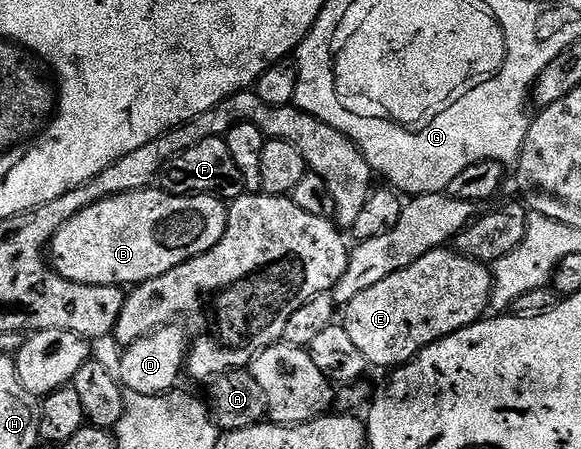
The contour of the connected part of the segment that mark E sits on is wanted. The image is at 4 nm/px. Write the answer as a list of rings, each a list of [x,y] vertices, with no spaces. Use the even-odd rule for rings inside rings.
[[[445,246],[432,253],[424,253],[424,257],[420,257],[420,261],[412,261],[408,269],[400,269],[400,273],[392,273],[392,277],[384,277],[384,281],[372,285],[372,289],[364,289],[360,297],[352,297],[352,301],[344,307],[346,311],[344,326],[348,337],[352,337],[356,349],[364,353],[367,364],[371,368],[397,369],[428,345],[479,322],[487,314],[490,294],[493,291],[494,277],[487,264],[469,259],[467,255]]]

